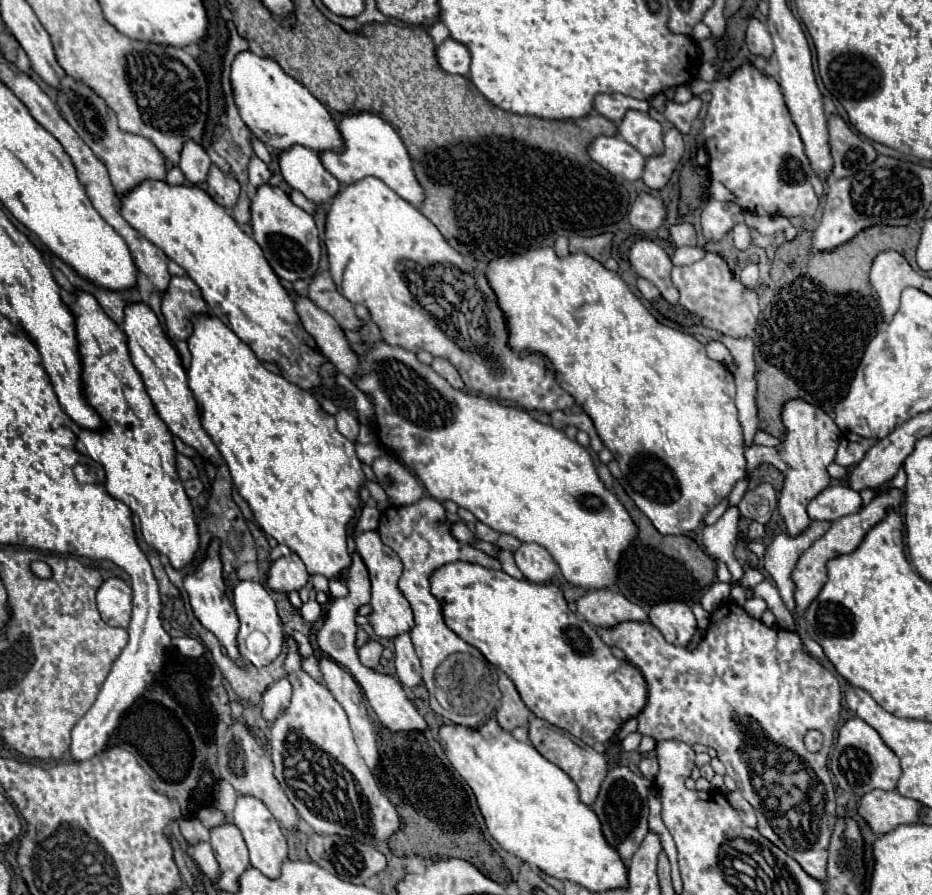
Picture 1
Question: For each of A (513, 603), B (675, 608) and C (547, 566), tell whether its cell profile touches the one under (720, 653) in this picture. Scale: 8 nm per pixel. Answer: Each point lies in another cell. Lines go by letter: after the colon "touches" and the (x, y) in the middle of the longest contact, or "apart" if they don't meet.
A: touches (645, 683)
B: touches (663, 635)
C: apart

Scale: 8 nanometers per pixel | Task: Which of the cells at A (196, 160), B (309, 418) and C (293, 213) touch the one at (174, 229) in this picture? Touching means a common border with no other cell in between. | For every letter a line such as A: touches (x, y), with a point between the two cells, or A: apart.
A: touches (193, 183)
B: touches (236, 335)
C: touches (267, 260)

